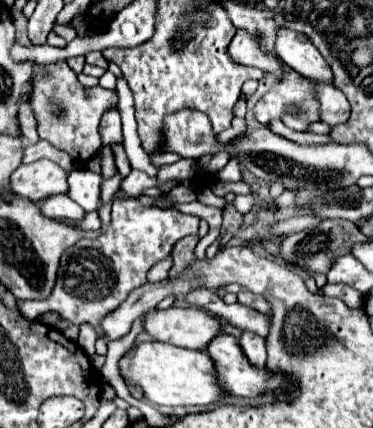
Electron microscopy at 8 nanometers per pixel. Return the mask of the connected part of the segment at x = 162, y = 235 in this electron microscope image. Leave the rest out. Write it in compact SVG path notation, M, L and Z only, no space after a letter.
M115 200L113 210L111 210L109 228L95 240L89 240L89 238L79 240L77 244L67 248L67 252L61 256L59 276L57 276L51 296L47 300L17 300L17 310L27 320L35 320L37 316L53 310L71 324L77 324L77 326L91 324L93 330L97 332L97 336L103 336L103 328L99 328L99 320L103 320L103 316L107 316L107 312L113 312L115 308L119 308L119 304L123 304L123 300L129 296L129 292L133 288L143 286L147 282L149 268L153 264L165 260L171 254L171 248L175 246L177 240L181 240L189 234L197 234L197 226L199 226L197 216L181 214L175 208L161 210L161 208L147 208L139 200Z

